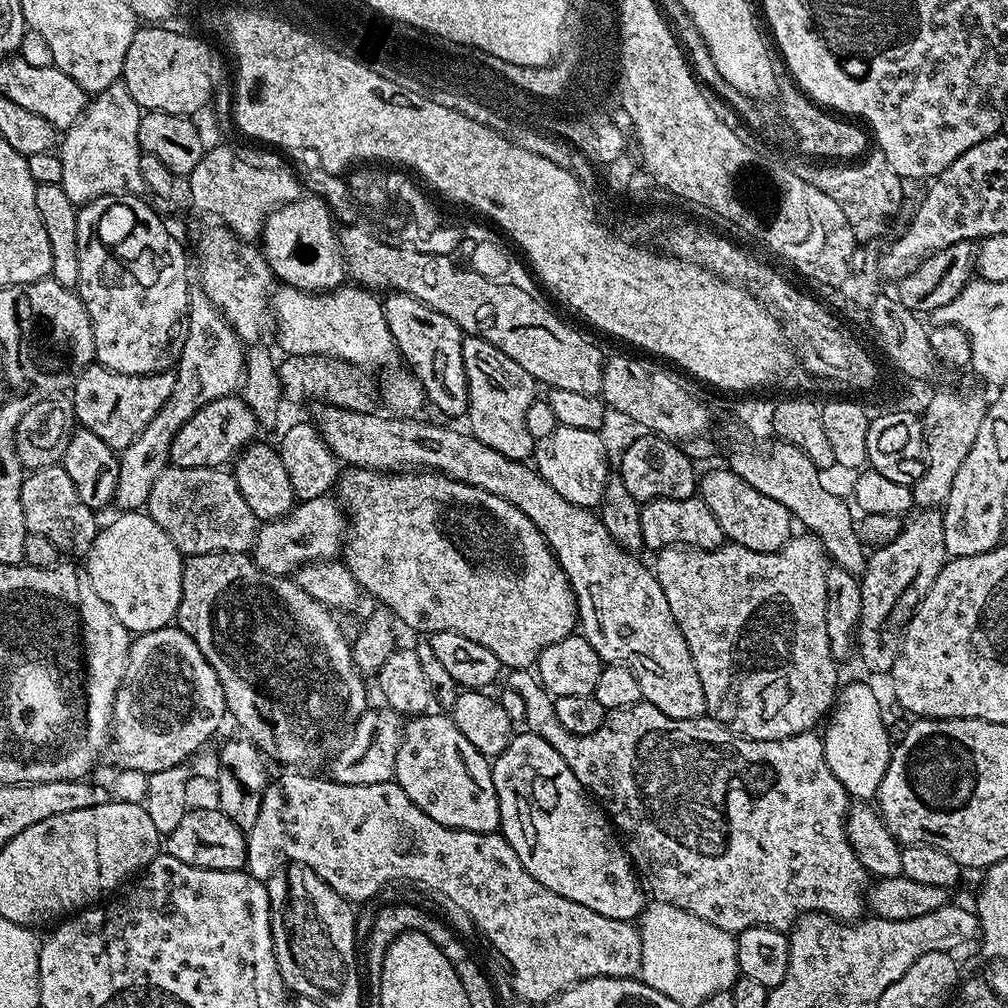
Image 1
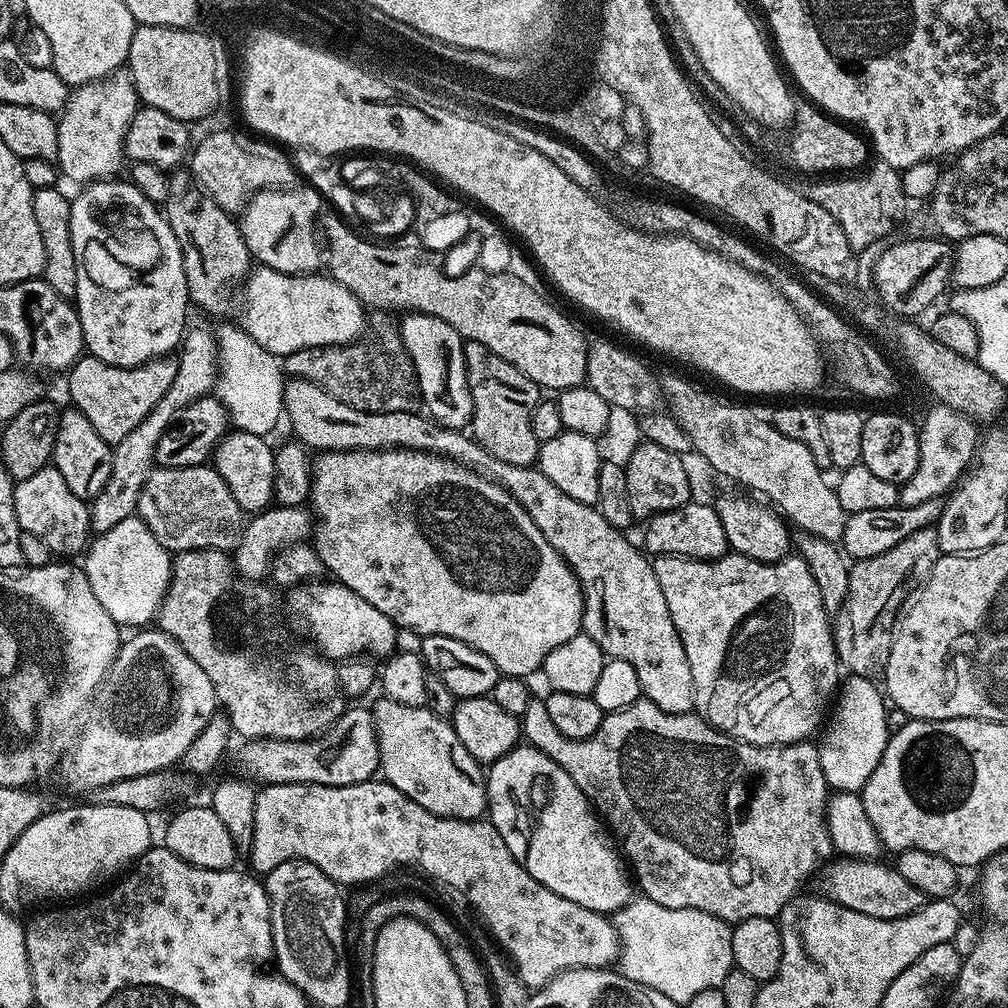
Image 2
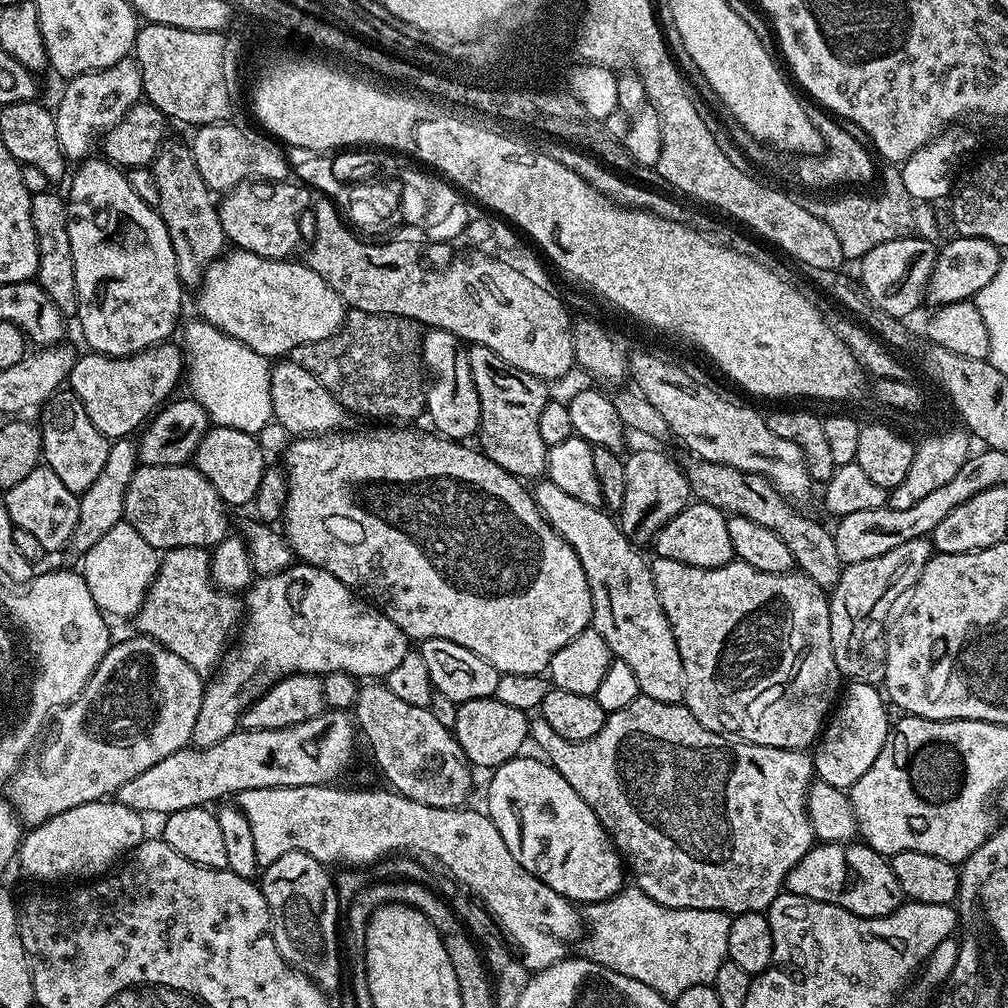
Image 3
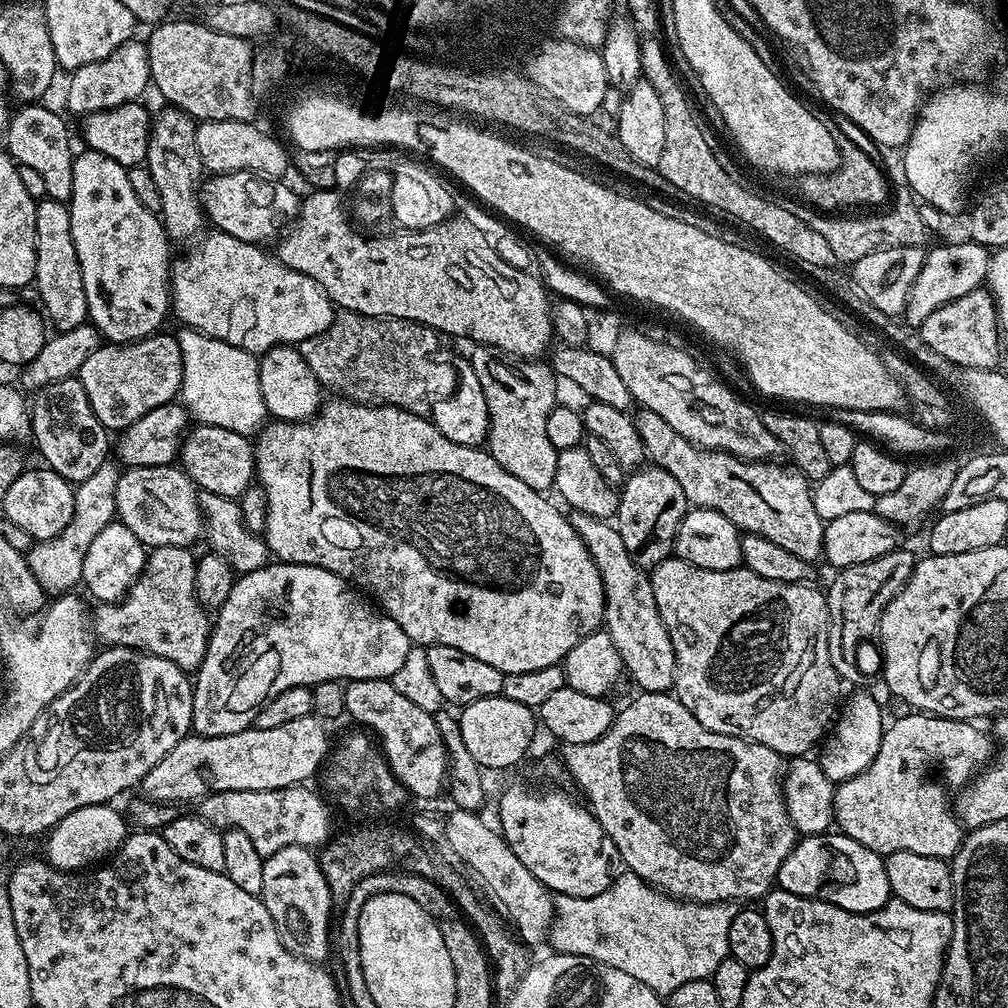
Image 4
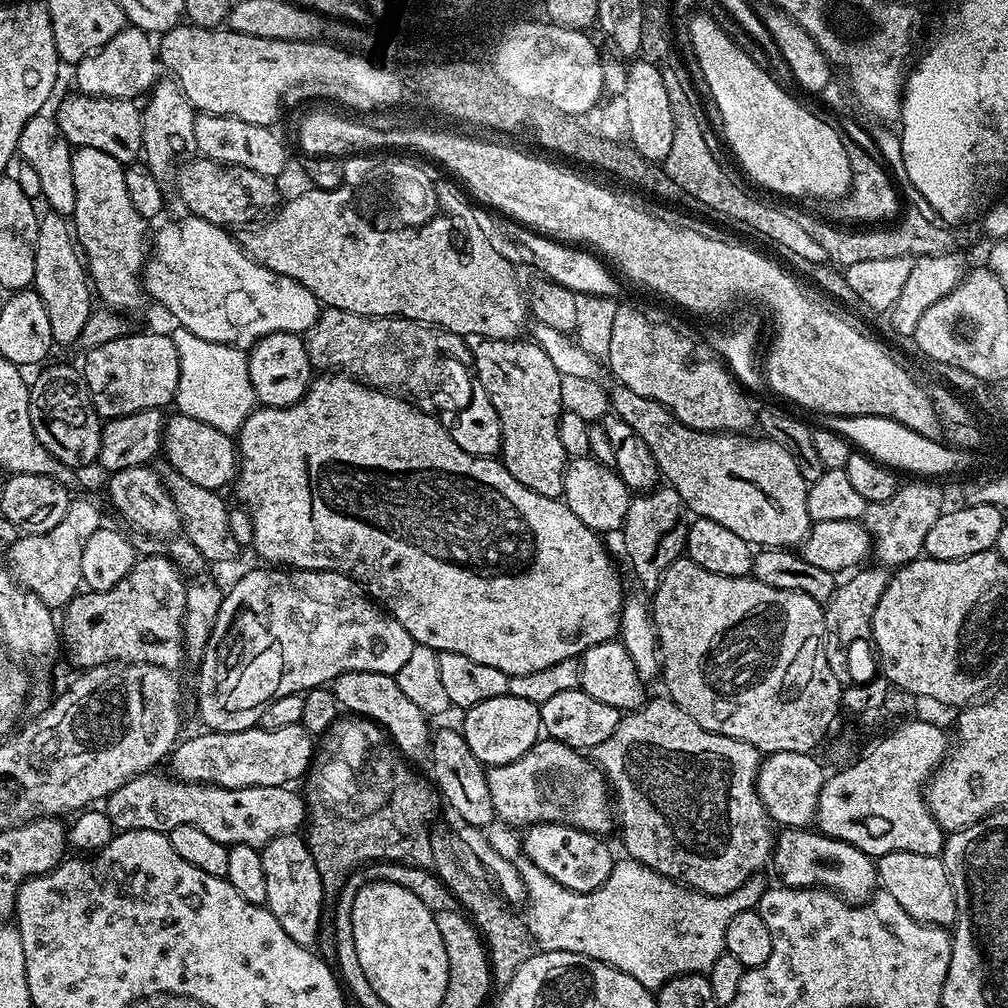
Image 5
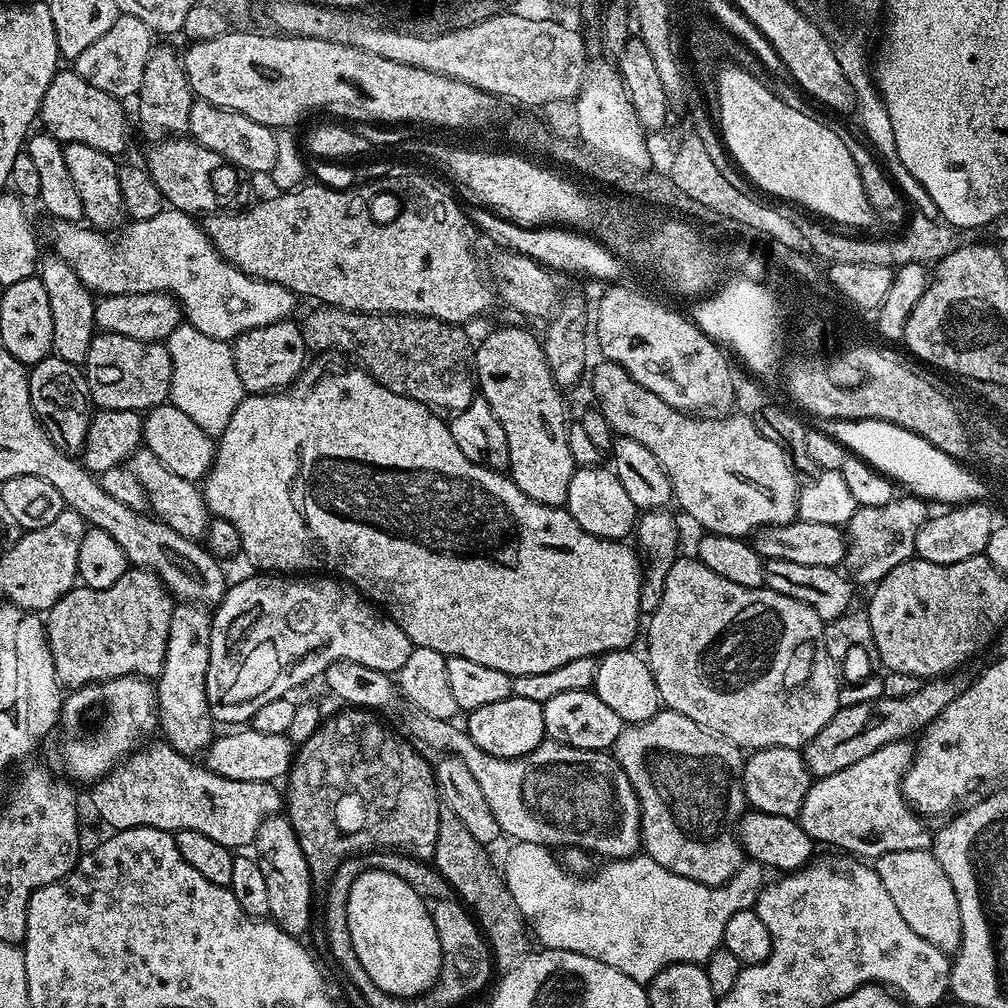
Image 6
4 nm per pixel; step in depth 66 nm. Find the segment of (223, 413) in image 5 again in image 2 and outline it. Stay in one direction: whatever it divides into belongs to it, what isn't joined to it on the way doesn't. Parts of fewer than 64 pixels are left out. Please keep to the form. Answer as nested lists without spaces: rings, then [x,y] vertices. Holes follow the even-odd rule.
[[[232,324],[215,325],[214,328],[218,349],[214,395],[228,412],[233,429],[267,437],[268,432],[274,431],[276,423],[282,420],[286,373],[273,352],[258,346],[258,342],[254,342],[254,338],[250,338],[250,334],[246,334],[243,328]]]

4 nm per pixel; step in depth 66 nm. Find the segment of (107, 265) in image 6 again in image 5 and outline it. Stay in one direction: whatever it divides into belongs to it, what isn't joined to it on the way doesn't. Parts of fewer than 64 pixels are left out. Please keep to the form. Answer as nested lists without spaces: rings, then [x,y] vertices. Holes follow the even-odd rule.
[[[191,214],[185,215],[185,217],[185,220],[172,220],[169,224],[162,225],[157,232],[155,229],[154,235],[150,240],[150,255],[148,261],[144,263],[142,273],[142,283],[145,293],[147,293],[151,299],[153,296],[153,298],[176,319],[175,323],[179,325],[179,327],[190,330],[190,334],[198,334],[198,338],[206,338],[206,342],[233,344],[235,348],[248,350],[251,349],[252,345],[255,344],[257,340],[261,340],[266,334],[274,334],[275,332],[299,332],[303,334],[308,331],[310,326],[314,326],[314,322],[320,316],[322,305],[314,294],[310,294],[310,290],[306,290],[306,286],[302,286],[302,282],[294,282],[294,278],[286,278],[285,276],[280,276],[274,270],[264,268],[254,257],[249,256],[248,253],[241,248],[239,241],[228,233],[231,231],[229,231],[227,227],[219,224],[211,224]]]

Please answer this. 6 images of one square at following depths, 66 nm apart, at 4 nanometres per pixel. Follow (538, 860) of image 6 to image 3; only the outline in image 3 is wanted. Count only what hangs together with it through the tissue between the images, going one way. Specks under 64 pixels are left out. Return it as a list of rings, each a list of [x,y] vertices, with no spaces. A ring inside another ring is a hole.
[[[628,886],[617,896],[611,896],[597,904],[589,904],[583,909],[582,920],[586,932],[592,935],[588,944],[587,959],[598,962],[618,974],[626,974],[626,978],[634,978],[642,982],[642,986],[650,986],[658,995],[675,998],[692,986],[711,985],[718,974],[718,966],[728,959],[728,943],[730,942],[730,926],[732,916],[718,910],[694,910],[693,908],[667,908],[654,898],[650,898],[638,887]]]

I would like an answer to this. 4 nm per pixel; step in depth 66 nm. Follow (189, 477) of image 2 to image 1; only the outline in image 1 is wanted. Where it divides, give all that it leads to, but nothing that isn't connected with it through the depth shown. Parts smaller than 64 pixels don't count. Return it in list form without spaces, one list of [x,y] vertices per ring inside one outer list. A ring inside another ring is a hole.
[[[164,468],[150,489],[146,511],[170,534],[170,542],[185,557],[215,552],[248,554],[256,542],[257,518],[246,504],[233,473],[224,468]]]

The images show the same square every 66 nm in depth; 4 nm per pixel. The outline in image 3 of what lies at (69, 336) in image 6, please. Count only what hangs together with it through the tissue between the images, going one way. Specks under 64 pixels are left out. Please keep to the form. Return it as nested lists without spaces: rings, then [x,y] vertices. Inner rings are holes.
[[[55,190],[32,193],[32,221],[34,234],[38,238],[38,270],[34,280],[46,294],[50,294],[50,302],[58,306],[65,317],[72,318],[76,314],[78,290],[74,282],[74,254],[70,254],[70,230],[68,229],[68,206],[63,195]]]

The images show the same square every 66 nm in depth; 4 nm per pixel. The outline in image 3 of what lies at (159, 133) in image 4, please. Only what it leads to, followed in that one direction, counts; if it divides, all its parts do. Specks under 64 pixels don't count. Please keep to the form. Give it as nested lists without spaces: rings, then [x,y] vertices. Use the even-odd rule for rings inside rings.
[[[165,143],[150,167],[154,182],[158,182],[158,211],[174,246],[180,283],[184,286],[199,285],[204,279],[204,271],[226,252],[220,210],[214,193],[206,186],[206,182],[202,182],[202,174],[198,174],[198,162],[194,162],[194,154],[187,143]]]

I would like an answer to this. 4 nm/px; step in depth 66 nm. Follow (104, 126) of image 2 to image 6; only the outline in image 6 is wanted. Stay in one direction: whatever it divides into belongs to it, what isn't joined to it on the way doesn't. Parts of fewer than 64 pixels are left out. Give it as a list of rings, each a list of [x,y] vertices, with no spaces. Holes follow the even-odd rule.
[[[127,14],[117,15],[114,26],[110,26],[110,30],[102,34],[102,38],[96,39],[91,46],[86,46],[86,50],[82,50],[82,54],[78,54],[74,61],[74,70],[82,78],[86,78],[90,86],[106,90],[106,94],[117,98],[135,97],[144,81],[146,62],[154,47],[152,39],[154,33],[146,26],[146,22],[142,22],[142,18]]]

